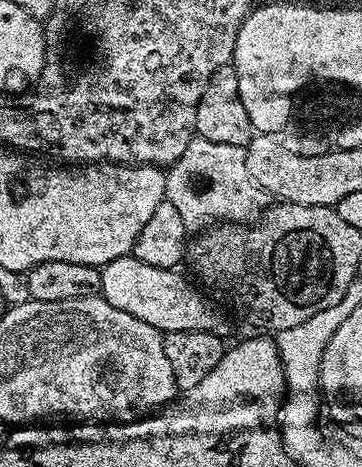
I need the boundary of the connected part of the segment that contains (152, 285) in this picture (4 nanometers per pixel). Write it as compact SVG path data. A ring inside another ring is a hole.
M126 255L106 264L102 269L100 294L111 305L132 313L141 321L153 325L158 331L169 332L216 332L221 323L218 313L201 295L202 290L192 281L187 281L175 269L157 269L147 265L134 255Z

